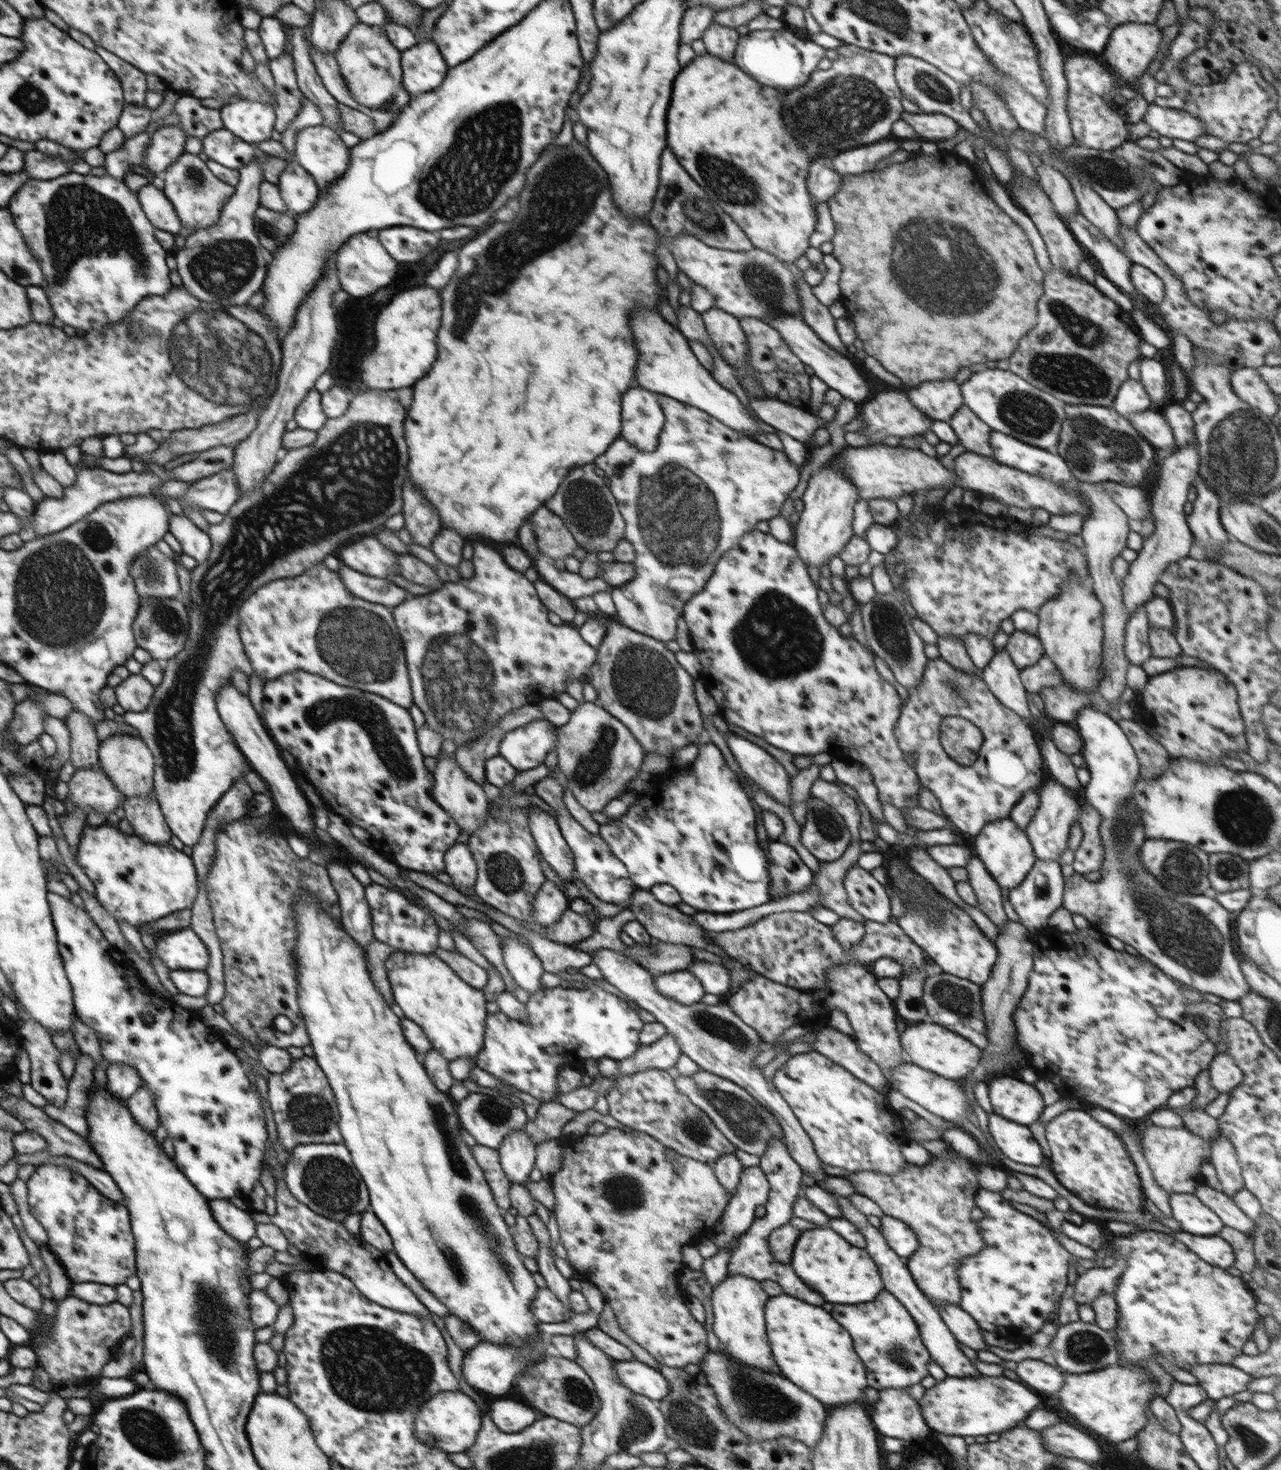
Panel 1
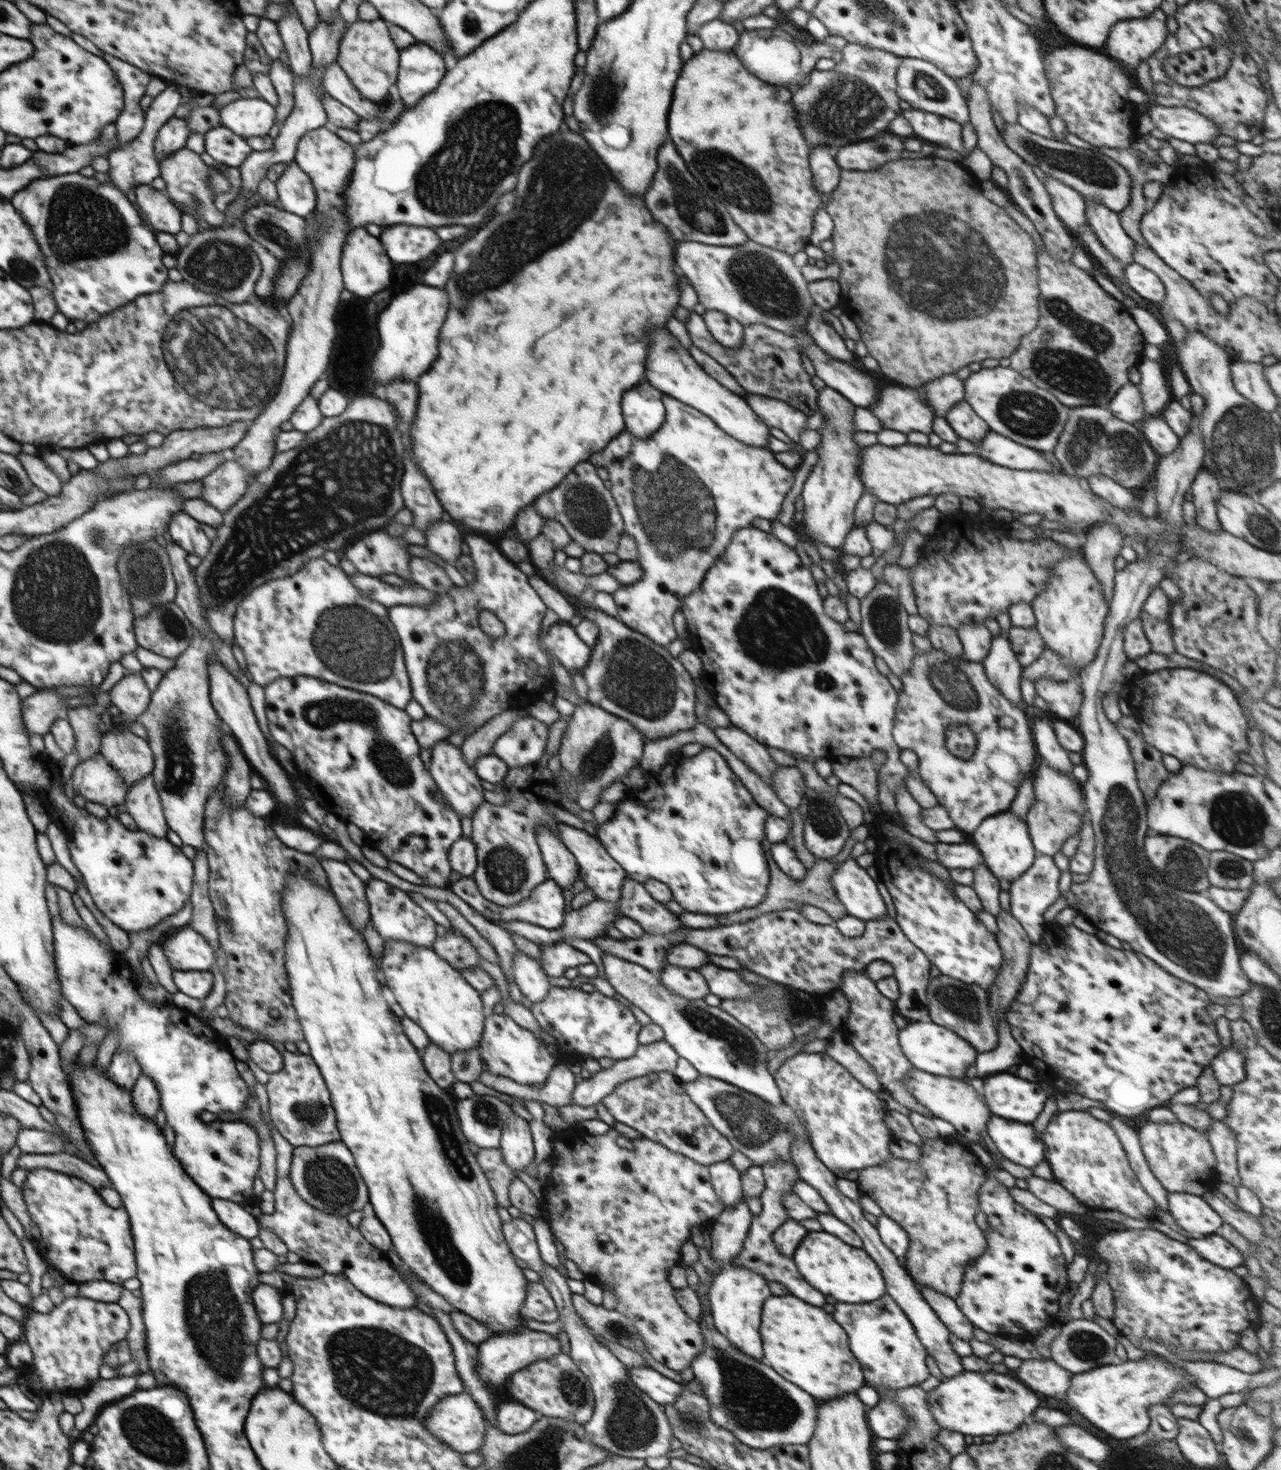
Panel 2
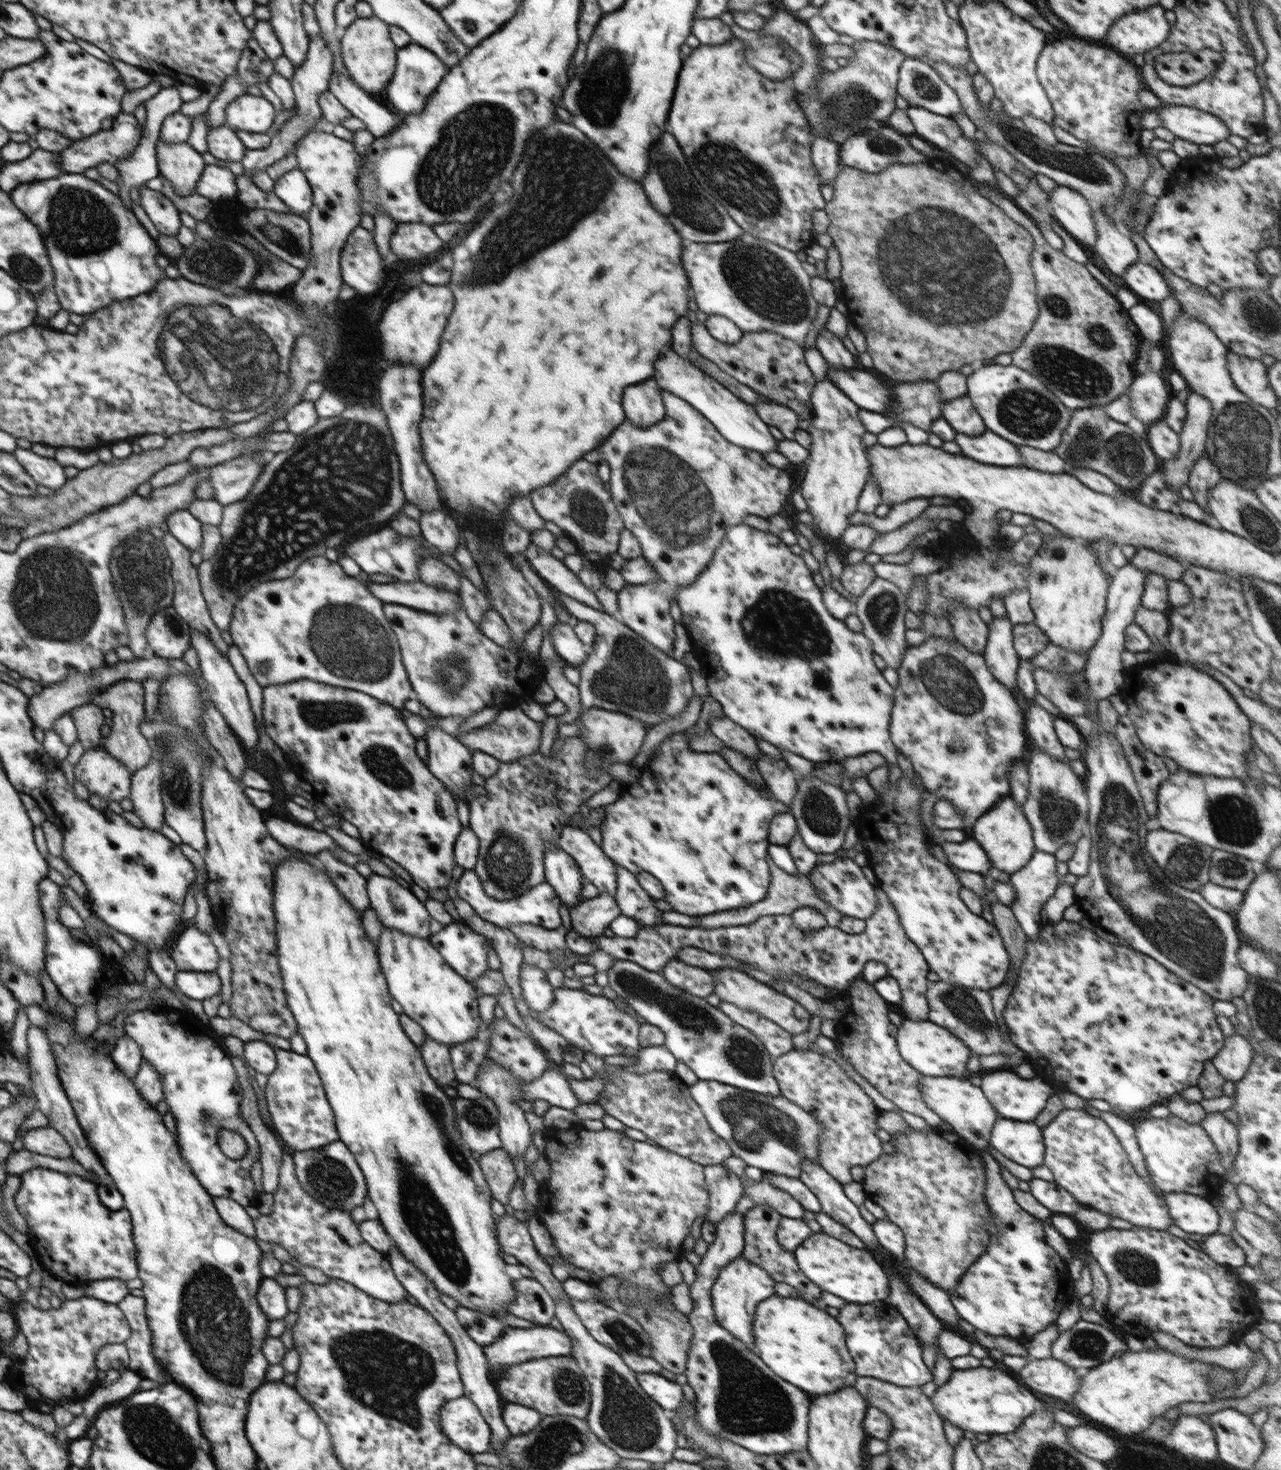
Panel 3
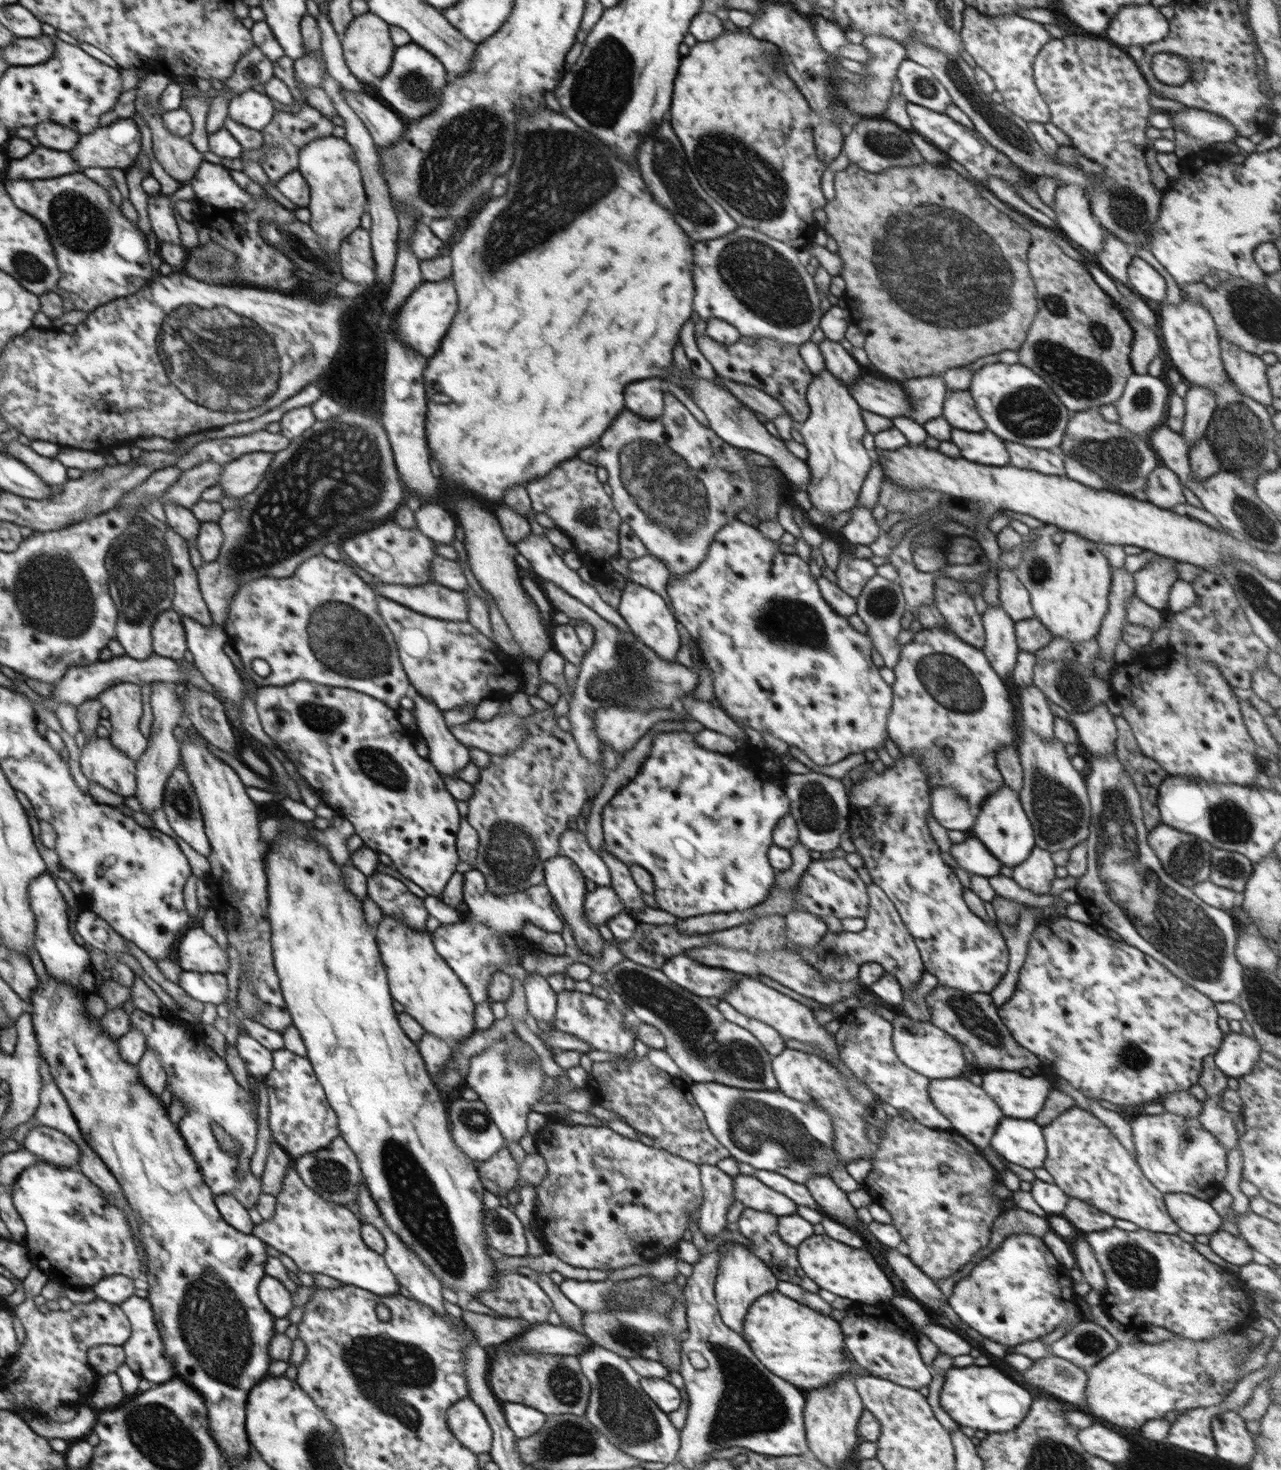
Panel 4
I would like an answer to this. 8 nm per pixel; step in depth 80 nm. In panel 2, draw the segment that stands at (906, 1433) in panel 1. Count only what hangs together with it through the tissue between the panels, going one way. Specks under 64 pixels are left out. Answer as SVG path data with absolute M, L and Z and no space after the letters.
M882 1398L867 1413L868 1428L878 1438L898 1440L910 1427L908 1416L892 1398Z

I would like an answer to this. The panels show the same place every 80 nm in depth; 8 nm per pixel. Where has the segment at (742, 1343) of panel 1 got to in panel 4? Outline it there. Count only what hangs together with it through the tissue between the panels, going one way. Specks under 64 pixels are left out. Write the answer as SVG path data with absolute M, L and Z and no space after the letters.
M726 1242L714 1287L717 1307L723 1323L742 1335L744 1319L752 1303L757 1298L777 1290L778 1283L774 1271L770 1270L750 1248L740 1243Z

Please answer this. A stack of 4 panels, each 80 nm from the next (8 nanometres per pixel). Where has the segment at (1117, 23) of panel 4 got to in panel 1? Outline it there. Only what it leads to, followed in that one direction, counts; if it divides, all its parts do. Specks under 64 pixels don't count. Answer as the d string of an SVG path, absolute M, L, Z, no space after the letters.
M1156 21L1152 24L1138 22L1121 24L1111 32L1108 44L1105 45L1104 62L1124 85L1136 86L1144 71L1148 69L1152 60L1157 56L1162 37L1163 32L1156 25Z

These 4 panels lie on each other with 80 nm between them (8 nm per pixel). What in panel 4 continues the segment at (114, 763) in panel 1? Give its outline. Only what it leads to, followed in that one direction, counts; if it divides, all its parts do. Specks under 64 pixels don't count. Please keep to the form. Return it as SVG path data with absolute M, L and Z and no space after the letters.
M121 683L100 693L97 699L110 712L111 743L137 762L149 743L139 727L143 715L141 688L136 684Z

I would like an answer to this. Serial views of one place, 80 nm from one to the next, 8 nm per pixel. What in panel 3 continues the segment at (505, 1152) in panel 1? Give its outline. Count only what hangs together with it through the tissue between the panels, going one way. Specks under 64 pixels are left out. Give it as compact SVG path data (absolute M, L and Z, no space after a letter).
M485 1057L477 1072L477 1078L472 1082L472 1086L484 1093L490 1100L496 1103L499 1112L499 1137L501 1138L502 1148L509 1154L510 1159L514 1160L517 1156L523 1156L532 1142L532 1133L525 1118L525 1112L516 1104L516 1099L523 1098L523 1086L532 1080L517 1078L503 1066L496 1064L491 1058Z

